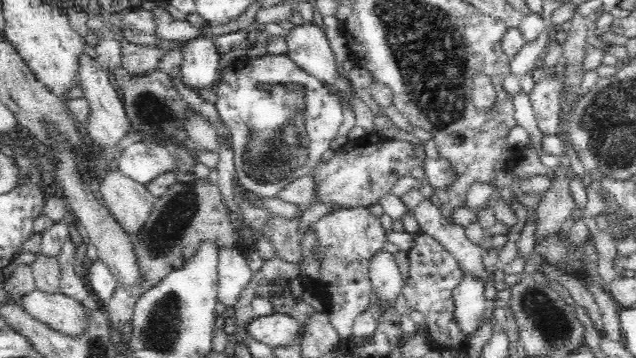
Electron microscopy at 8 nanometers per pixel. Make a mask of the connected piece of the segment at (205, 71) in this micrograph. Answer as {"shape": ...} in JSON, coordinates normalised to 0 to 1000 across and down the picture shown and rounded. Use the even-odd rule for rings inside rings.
{"shape":[[[327,103],[297,112],[286,134],[283,218],[292,243],[319,249],[329,243],[341,215],[341,193],[355,168],[343,151],[336,115]]]}

